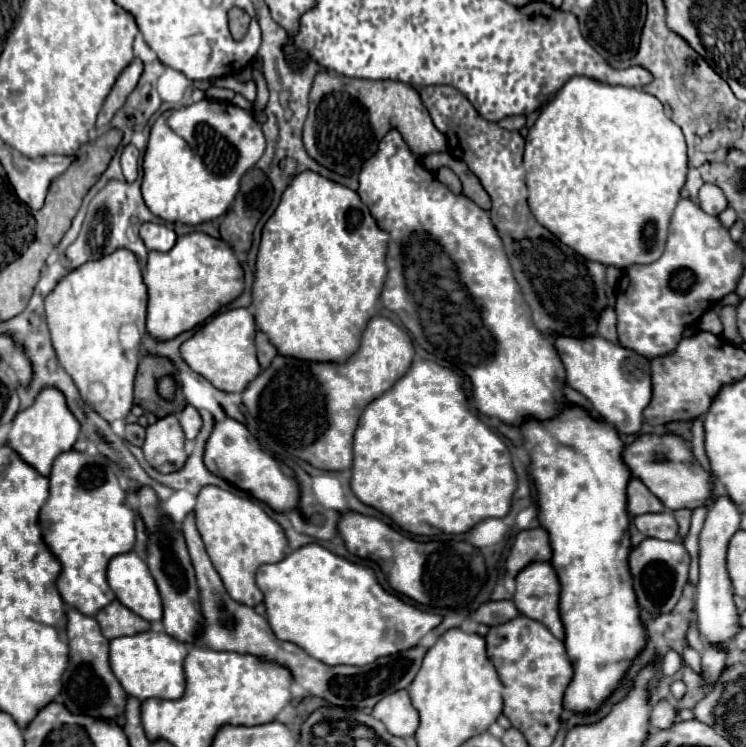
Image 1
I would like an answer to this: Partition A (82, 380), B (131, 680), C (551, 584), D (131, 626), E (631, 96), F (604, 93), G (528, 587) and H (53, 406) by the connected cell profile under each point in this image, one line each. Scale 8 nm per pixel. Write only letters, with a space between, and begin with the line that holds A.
A
B
C G
D
E F
H

